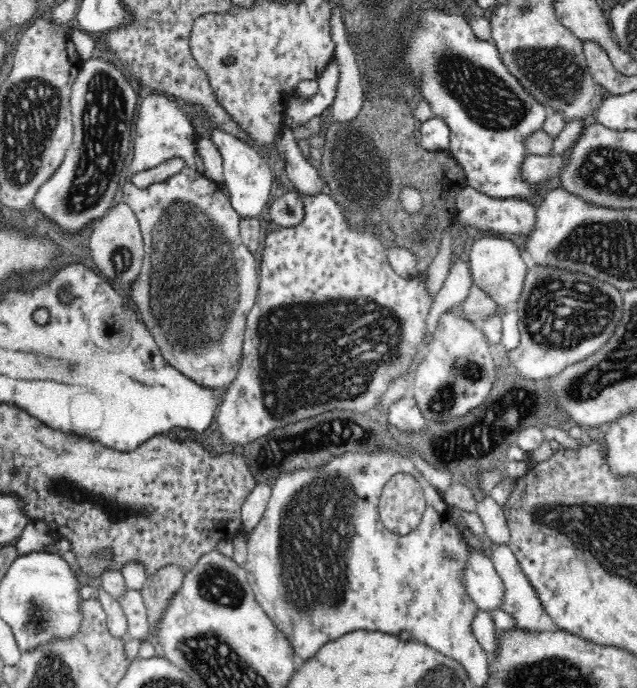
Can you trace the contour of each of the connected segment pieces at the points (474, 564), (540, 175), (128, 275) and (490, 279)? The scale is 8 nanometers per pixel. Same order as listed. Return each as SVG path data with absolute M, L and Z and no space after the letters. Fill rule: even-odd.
M472 551L466 570L468 594L482 611L503 610L506 587L494 563L480 551Z
M569 151L548 153L545 155L528 155L524 163L524 174L532 182L543 182L560 176L563 166L569 159Z
M124 202L118 203L96 219L91 235L89 247L92 262L109 281L124 282L131 286L139 277L145 255L143 234L134 211Z
M477 234L469 254L469 265L475 285L491 294L498 303L505 306L510 301L518 302L523 293L527 271L520 248L514 242L496 236L482 239Z

